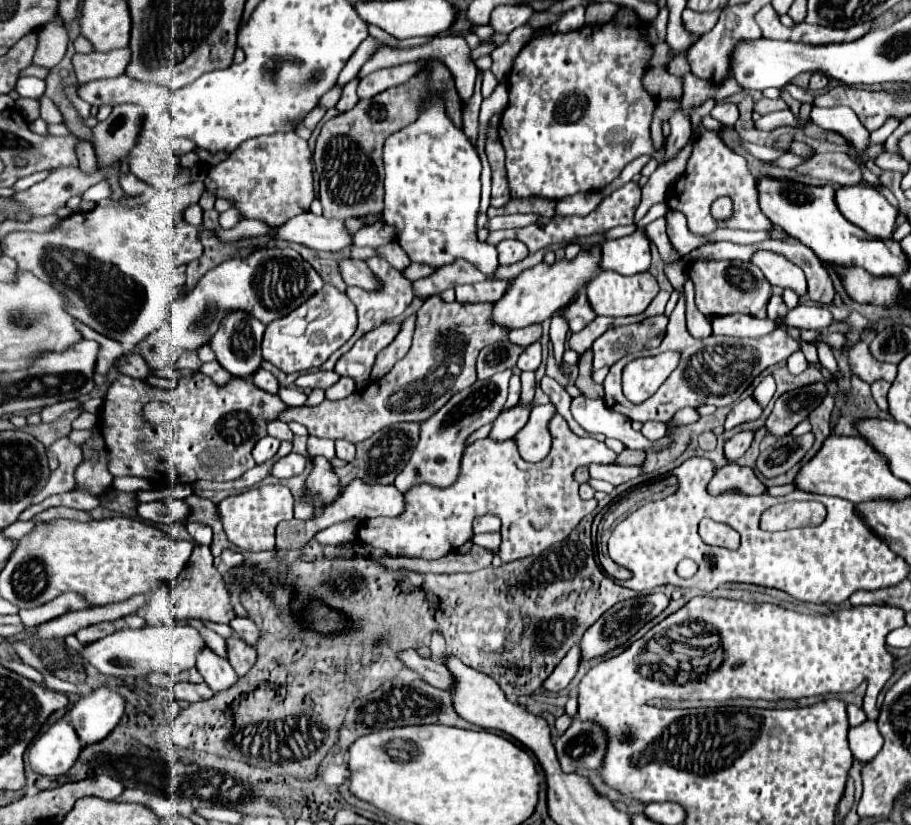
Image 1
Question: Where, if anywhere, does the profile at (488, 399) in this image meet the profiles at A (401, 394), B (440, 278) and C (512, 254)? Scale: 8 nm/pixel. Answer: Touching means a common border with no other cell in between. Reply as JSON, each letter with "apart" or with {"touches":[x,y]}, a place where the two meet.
{"A":{"touches":[448,401]},"B":"apart","C":"apart"}

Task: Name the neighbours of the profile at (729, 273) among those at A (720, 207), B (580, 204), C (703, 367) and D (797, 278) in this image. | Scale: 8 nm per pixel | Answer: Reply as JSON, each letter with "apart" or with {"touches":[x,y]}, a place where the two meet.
{"A":"apart","B":"apart","C":{"touches":[687,271]},"D":{"touches":[762,272]}}

